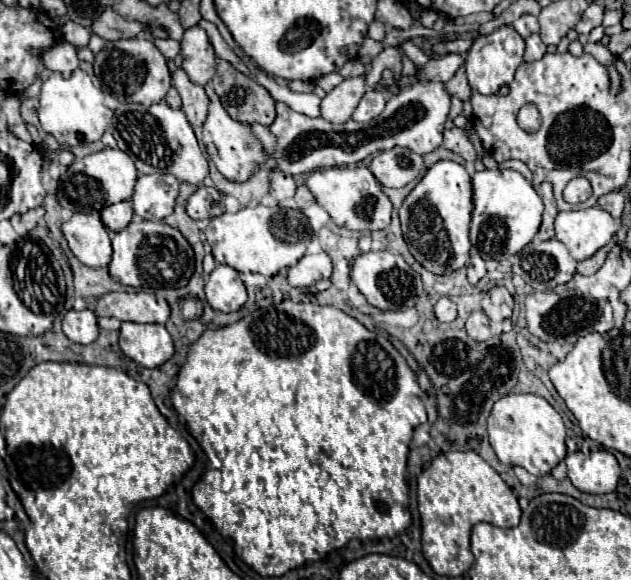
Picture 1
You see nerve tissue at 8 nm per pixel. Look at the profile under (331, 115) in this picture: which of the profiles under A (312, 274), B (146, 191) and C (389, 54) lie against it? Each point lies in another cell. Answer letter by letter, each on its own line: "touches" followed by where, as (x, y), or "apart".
A: apart
B: apart
C: touches (365, 83)

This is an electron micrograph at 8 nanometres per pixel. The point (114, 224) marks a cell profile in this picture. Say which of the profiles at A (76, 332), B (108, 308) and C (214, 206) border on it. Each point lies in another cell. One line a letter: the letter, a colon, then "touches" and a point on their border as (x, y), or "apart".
A: apart
B: apart
C: apart

